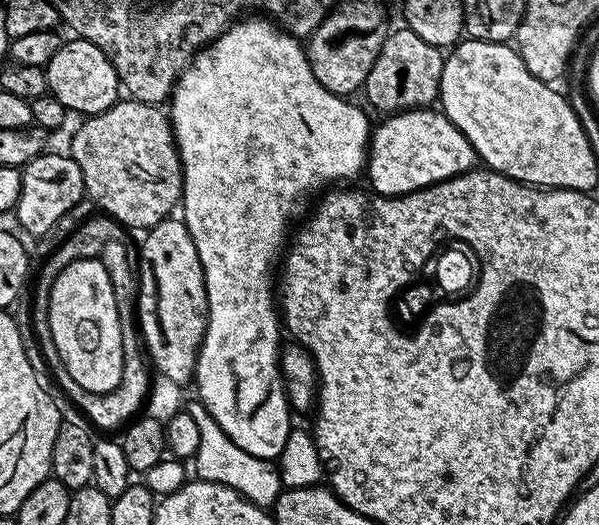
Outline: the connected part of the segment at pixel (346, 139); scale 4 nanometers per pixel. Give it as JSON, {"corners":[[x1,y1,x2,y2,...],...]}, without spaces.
{"corners":[[240,18,234,24,228,24,212,44,208,44,197,55,191,57,189,67,179,73,179,79,175,81,175,91,172,92,169,101,171,131,175,133,175,145,179,147,179,161,183,164,181,219,193,238,193,246,197,246,207,291,207,329,203,335,203,345,199,348,199,357,195,363,193,384,199,387,197,399,207,407,209,414,213,416,221,430,242,450,256,455,257,458,278,461,279,456,285,450,285,442,293,427,293,421,291,421,293,409,290,402,287,401,287,385,283,383,283,371,279,368,281,316,277,311,276,297,273,295,271,267,274,264,276,267,277,261,284,255,289,244,289,233,296,221,304,215,303,203,315,191,318,193,336,182,354,181,351,179,358,172,360,175,364,171,373,124,372,121,367,121,366,114,357,105,350,104,351,102,350,99,325,90,325,86,321,86,321,82,317,82,317,78,313,78,313,70,307,61,304,45,296,37,283,31,270,18]]}

